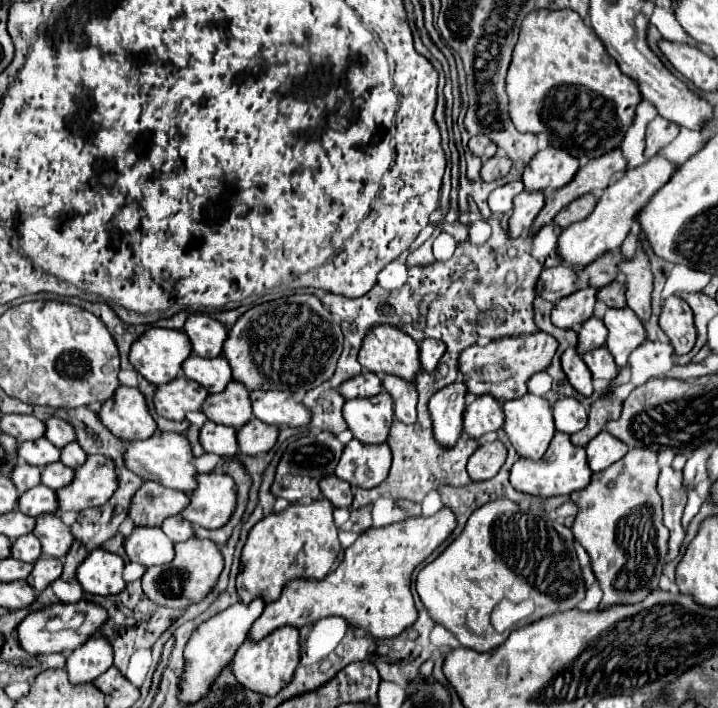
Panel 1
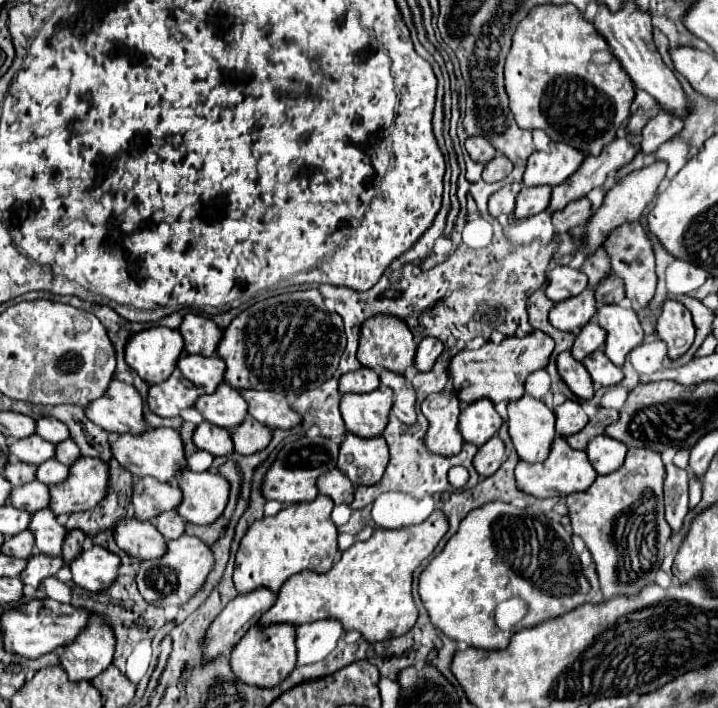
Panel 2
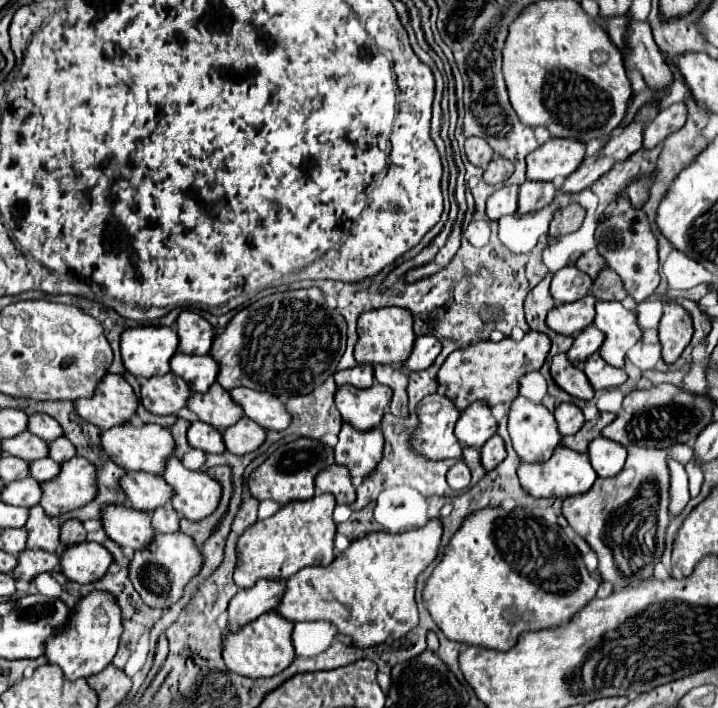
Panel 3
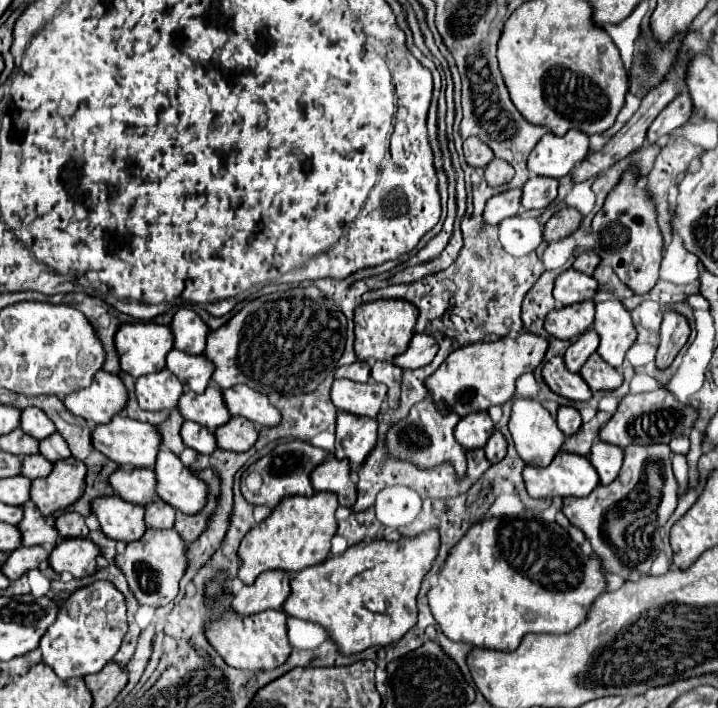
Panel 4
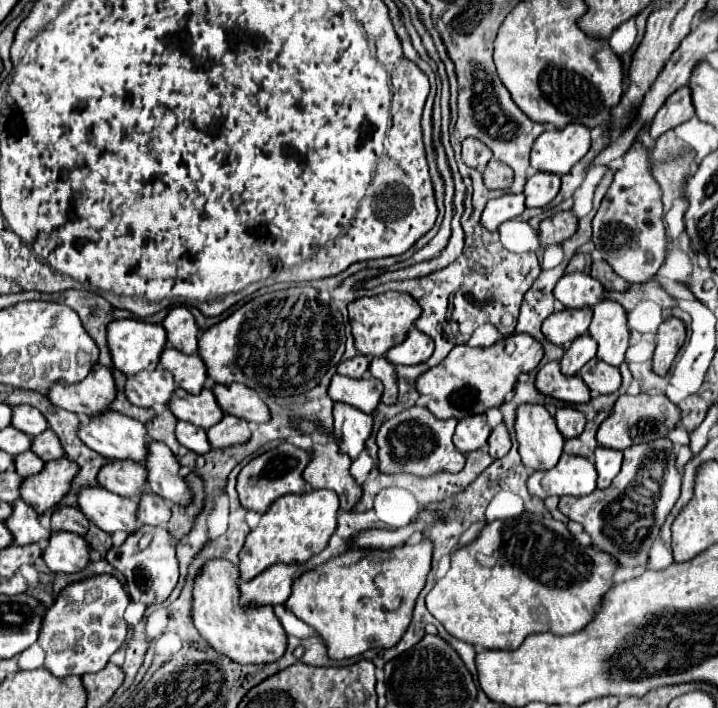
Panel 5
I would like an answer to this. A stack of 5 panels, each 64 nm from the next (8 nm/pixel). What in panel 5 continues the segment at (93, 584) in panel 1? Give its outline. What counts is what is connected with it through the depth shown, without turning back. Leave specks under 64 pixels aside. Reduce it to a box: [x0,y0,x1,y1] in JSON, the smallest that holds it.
[44,532,90,574]

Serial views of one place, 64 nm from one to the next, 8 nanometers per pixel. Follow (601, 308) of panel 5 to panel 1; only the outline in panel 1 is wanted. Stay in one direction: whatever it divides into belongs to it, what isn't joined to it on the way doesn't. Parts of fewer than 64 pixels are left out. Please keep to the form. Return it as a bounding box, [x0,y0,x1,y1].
[604,308,646,368]

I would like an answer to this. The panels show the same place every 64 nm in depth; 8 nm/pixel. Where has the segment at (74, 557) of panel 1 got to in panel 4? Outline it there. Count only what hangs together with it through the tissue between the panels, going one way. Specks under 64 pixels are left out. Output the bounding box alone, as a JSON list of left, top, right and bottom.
[56,512,90,538]

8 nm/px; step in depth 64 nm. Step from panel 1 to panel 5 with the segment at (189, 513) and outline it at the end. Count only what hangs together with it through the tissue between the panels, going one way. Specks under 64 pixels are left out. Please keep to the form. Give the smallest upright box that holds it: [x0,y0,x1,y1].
[146,442,194,506]

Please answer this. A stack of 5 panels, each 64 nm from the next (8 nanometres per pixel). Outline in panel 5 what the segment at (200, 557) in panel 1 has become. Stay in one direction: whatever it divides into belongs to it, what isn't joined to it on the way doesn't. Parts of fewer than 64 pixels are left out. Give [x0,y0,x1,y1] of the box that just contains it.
[106,526,178,606]

